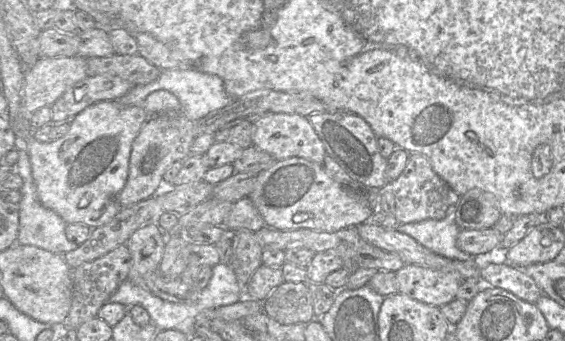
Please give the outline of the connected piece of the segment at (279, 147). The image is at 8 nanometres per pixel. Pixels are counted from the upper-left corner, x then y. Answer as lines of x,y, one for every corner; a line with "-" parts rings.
273,113
257,119
253,122
252,141
254,146
269,153
277,161
299,157
323,164
326,156
324,145
308,117
299,114

